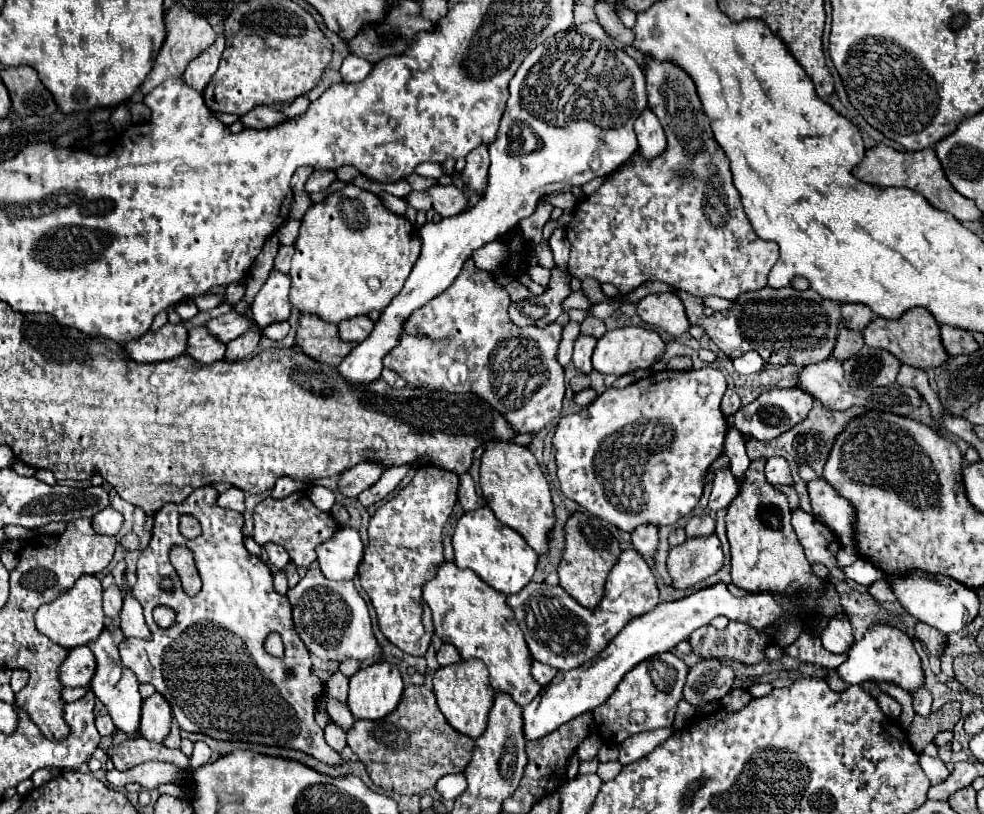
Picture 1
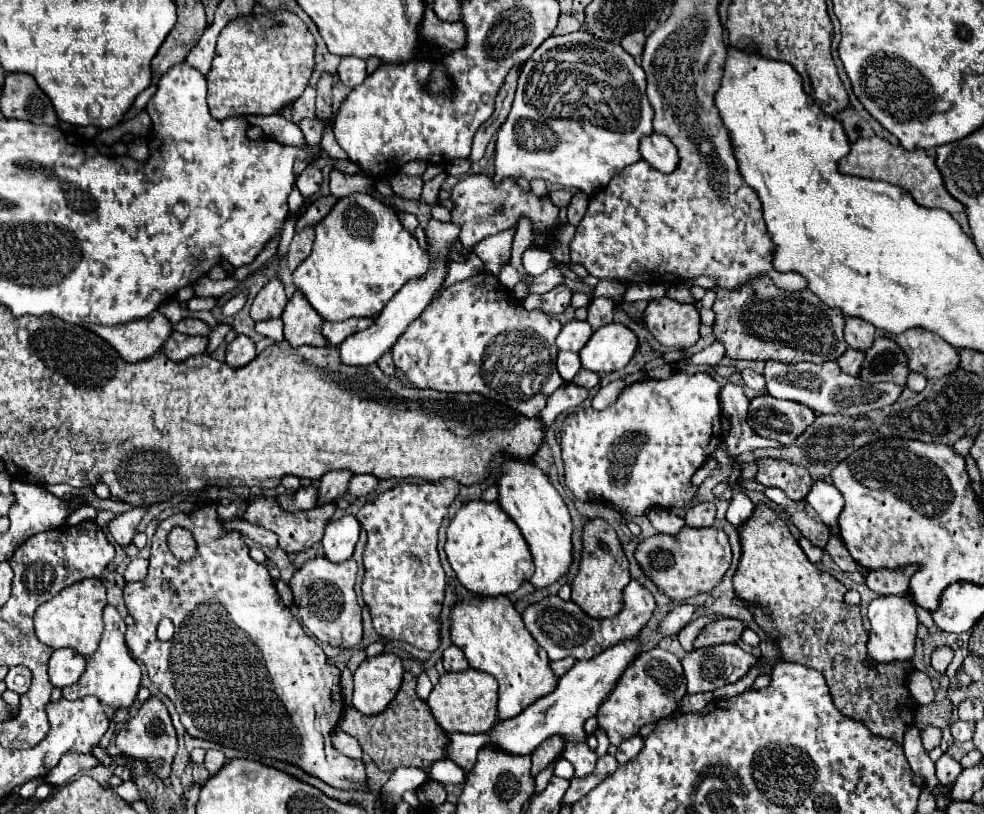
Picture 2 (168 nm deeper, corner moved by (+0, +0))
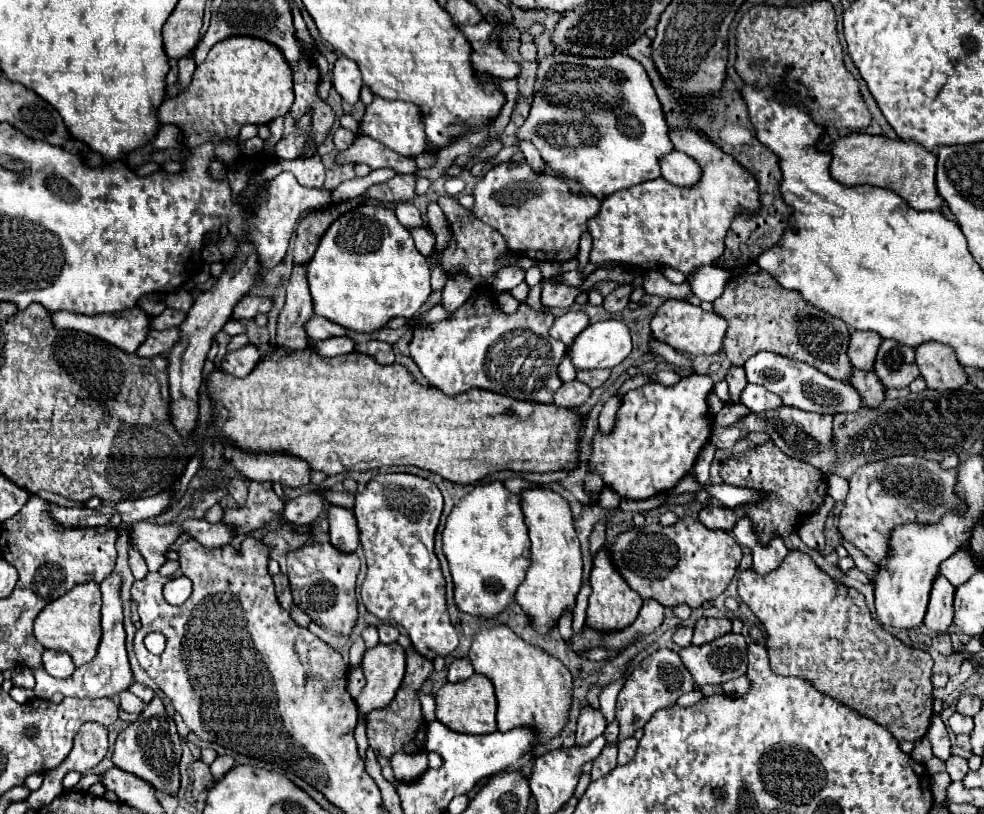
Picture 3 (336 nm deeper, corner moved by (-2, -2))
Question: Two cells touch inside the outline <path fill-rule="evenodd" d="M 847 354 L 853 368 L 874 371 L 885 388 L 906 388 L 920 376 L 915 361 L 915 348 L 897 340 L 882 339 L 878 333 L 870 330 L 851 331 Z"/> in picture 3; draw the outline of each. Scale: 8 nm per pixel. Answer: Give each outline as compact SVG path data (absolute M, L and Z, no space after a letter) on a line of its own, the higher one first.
M852 330L847 354L853 368L873 371L873 361L882 342L882 337L876 332Z
M883 339L878 349L873 371L885 388L906 388L920 376L915 361L915 348L900 341Z

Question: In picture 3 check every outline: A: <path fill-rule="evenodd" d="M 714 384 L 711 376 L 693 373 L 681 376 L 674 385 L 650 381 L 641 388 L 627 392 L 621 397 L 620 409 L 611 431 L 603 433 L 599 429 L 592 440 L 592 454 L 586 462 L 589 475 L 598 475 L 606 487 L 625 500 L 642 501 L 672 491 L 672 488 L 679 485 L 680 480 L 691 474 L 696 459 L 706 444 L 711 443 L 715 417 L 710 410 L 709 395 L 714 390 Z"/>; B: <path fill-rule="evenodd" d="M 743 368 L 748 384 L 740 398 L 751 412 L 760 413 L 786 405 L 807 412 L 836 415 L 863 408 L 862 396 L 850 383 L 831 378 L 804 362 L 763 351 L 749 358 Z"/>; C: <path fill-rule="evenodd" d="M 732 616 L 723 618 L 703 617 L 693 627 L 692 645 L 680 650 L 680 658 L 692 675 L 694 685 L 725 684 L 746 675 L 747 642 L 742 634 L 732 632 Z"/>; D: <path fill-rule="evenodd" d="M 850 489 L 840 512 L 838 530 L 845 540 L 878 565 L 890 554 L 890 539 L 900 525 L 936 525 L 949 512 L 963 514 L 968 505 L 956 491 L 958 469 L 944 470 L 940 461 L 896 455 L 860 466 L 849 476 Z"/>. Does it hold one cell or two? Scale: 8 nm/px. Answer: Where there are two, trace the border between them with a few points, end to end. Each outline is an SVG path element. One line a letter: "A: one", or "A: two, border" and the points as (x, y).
A: one
B: two, border (748, 383), (763, 385), (774, 393), (783, 404)
C: two, border (731, 632), (729, 631), (715, 637), (708, 643), (692, 645)
D: one

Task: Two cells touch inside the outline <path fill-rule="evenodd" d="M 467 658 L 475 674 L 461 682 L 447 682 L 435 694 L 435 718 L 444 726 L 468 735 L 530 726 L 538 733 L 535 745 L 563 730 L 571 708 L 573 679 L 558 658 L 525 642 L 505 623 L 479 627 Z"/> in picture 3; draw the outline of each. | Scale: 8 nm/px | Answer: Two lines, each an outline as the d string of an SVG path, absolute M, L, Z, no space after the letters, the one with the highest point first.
M505 623L479 627L467 658L475 673L486 676L494 685L500 732L530 726L538 733L535 745L540 745L563 730L571 708L573 679L558 658L539 646L525 642Z
M475 673L461 682L447 682L436 692L435 699L435 718L447 728L468 735L486 735L498 730L495 689L486 676Z

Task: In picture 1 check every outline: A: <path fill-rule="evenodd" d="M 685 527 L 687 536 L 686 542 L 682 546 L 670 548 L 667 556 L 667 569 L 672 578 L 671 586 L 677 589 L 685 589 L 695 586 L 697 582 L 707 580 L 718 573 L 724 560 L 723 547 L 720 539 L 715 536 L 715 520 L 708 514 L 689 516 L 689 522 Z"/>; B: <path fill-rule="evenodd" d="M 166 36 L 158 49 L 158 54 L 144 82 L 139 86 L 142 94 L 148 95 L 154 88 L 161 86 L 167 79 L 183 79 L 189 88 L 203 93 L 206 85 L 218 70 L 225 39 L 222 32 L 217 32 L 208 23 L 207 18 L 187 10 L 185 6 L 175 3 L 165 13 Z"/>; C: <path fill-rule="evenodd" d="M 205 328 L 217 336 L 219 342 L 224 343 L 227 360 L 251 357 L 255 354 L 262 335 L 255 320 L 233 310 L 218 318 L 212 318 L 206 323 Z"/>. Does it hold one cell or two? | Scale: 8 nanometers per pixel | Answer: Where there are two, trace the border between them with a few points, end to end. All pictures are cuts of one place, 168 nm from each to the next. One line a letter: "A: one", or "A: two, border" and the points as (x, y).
A: two, border (714, 534), (710, 533), (708, 535), (687, 538)
B: two, border (218, 32), (215, 40), (185, 68), (182, 75), (183, 78)
C: two, border (256, 328), (250, 328), (224, 344)

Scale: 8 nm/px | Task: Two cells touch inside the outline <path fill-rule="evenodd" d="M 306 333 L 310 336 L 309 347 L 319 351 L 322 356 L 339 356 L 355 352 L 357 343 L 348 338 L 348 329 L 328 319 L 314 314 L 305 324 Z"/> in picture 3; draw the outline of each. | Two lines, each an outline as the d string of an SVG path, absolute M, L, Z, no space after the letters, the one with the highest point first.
M314 314L311 320L305 324L306 333L310 336L311 340L328 341L339 336L346 336L348 329L335 324L328 319L322 318Z
M339 336L328 341L311 340L309 347L315 351L319 351L322 356L339 356L355 352L357 343L348 338L348 336Z

